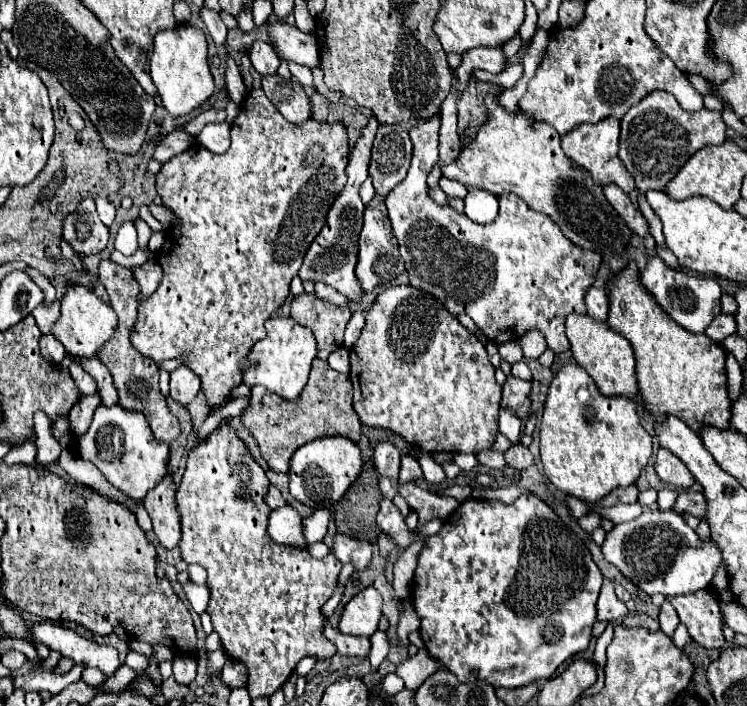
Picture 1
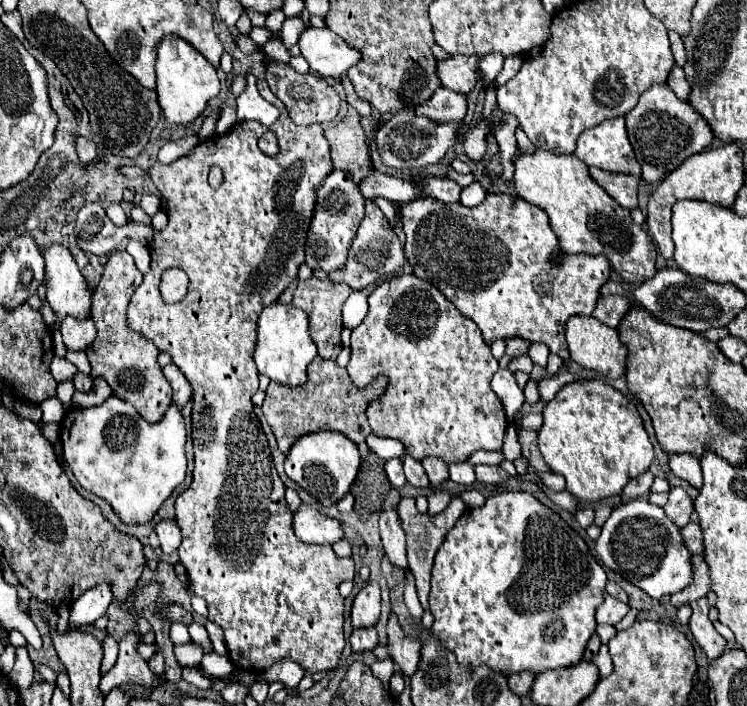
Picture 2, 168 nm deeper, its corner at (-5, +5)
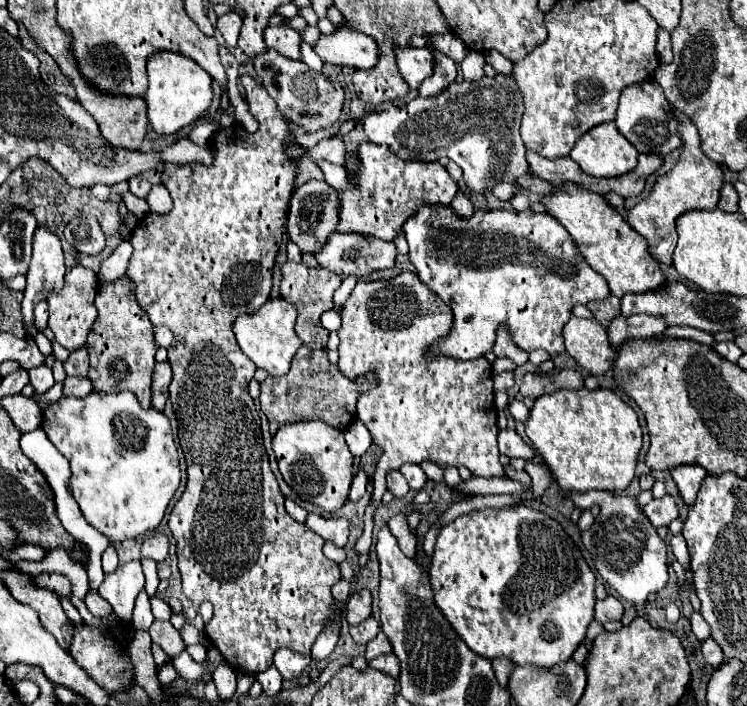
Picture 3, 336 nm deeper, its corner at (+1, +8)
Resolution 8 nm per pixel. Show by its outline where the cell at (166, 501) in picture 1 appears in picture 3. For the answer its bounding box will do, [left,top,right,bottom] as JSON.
[141,534,169,562]

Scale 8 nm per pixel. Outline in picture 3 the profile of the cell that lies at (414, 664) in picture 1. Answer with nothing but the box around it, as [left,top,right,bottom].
[365,632,391,660]

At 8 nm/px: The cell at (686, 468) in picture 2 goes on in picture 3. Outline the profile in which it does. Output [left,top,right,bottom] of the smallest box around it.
[671,466,707,506]

